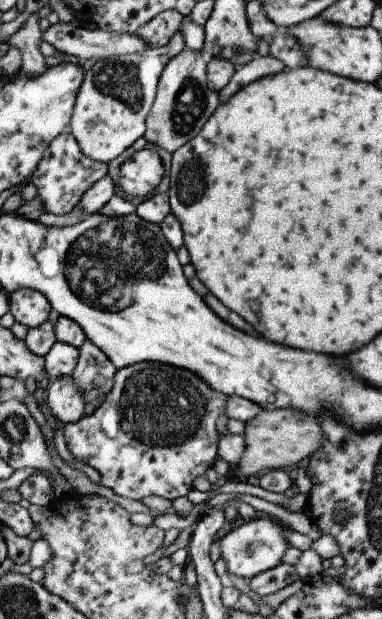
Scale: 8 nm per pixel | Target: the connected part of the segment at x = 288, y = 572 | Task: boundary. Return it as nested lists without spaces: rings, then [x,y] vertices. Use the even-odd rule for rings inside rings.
[[[280,562],[272,569],[263,571],[249,579],[248,589],[256,595],[264,596],[269,593],[276,593],[278,589],[294,583],[300,579],[293,565]]]

